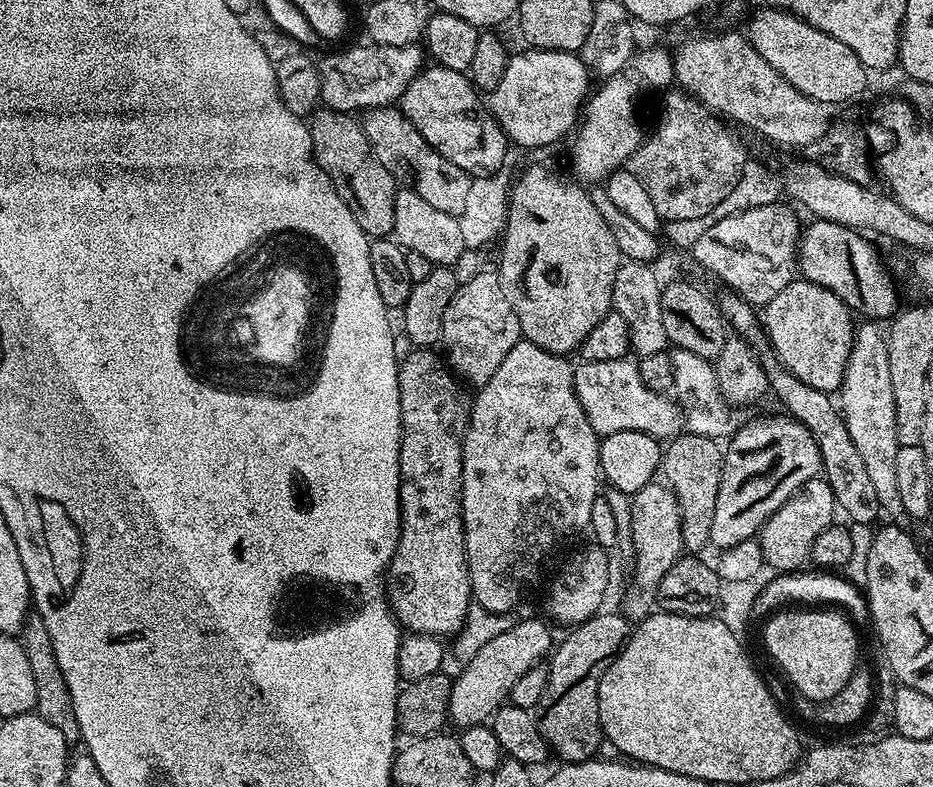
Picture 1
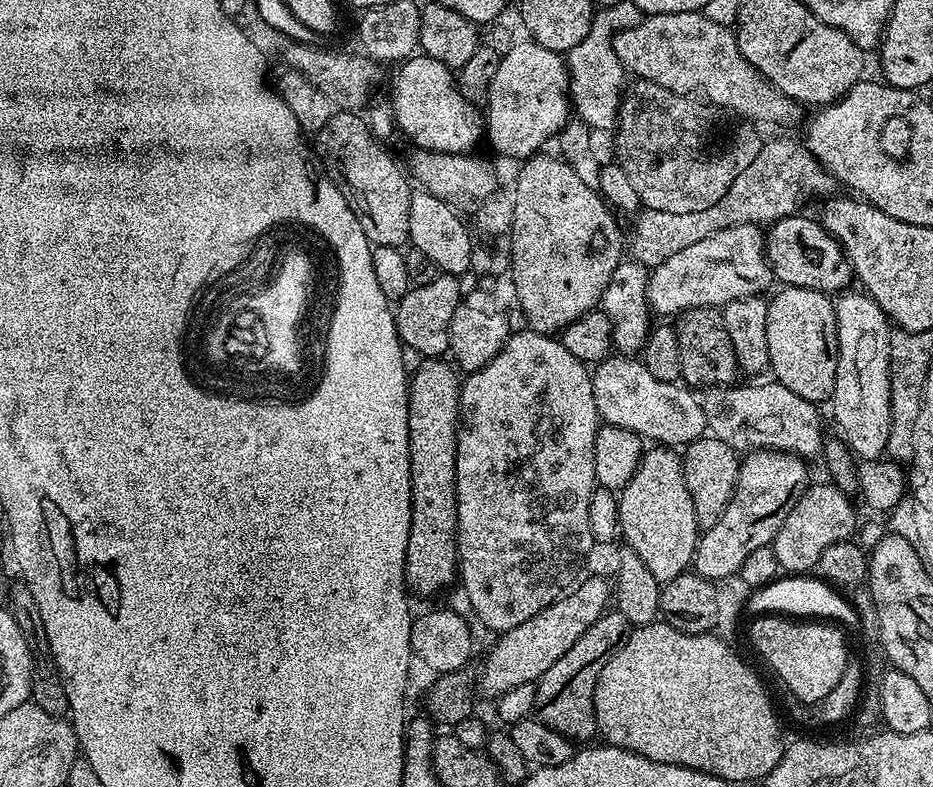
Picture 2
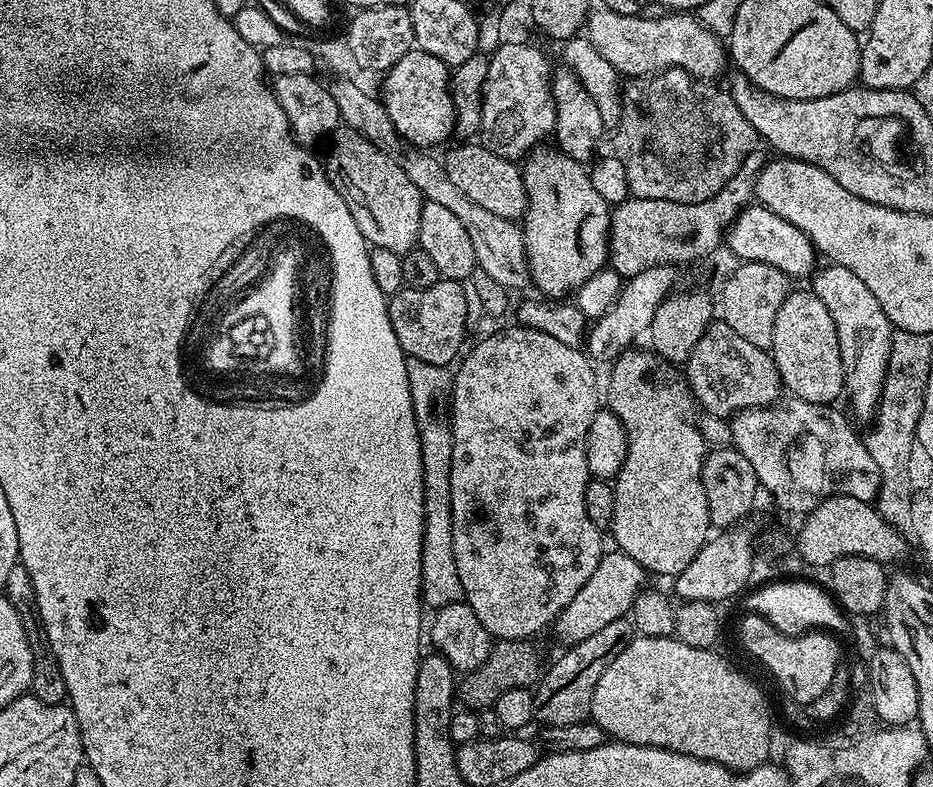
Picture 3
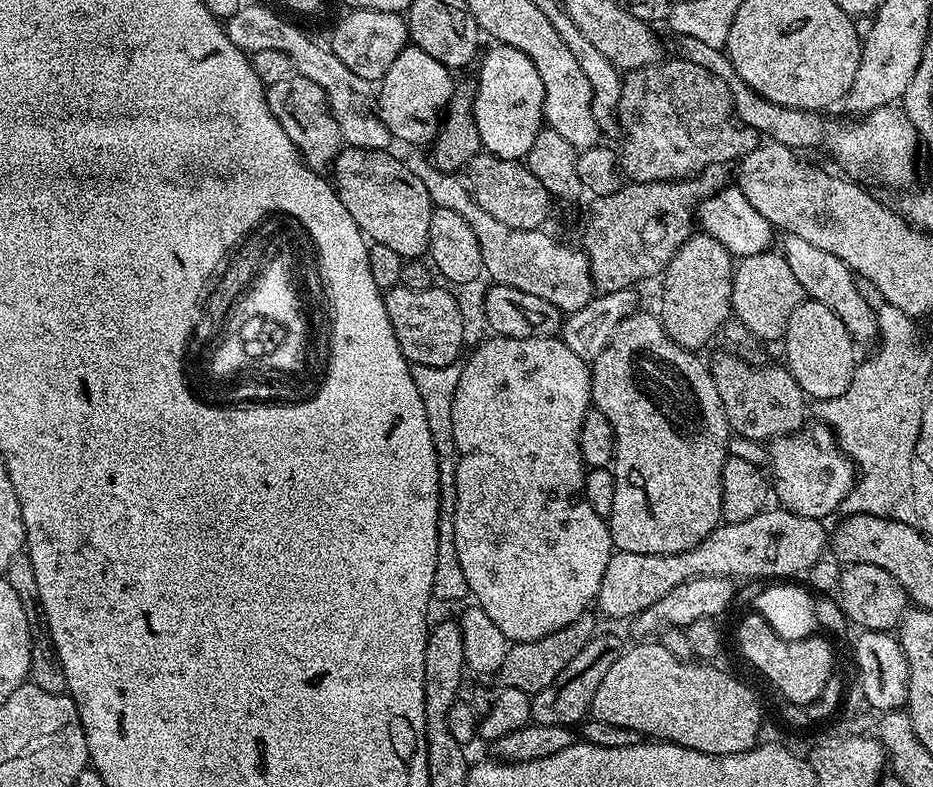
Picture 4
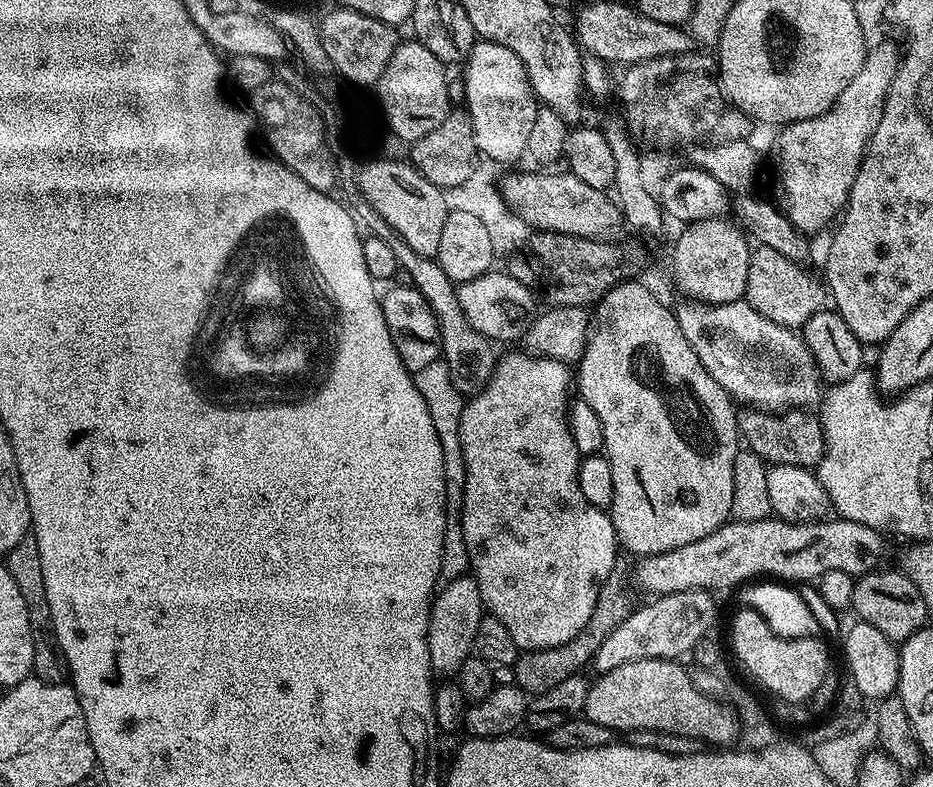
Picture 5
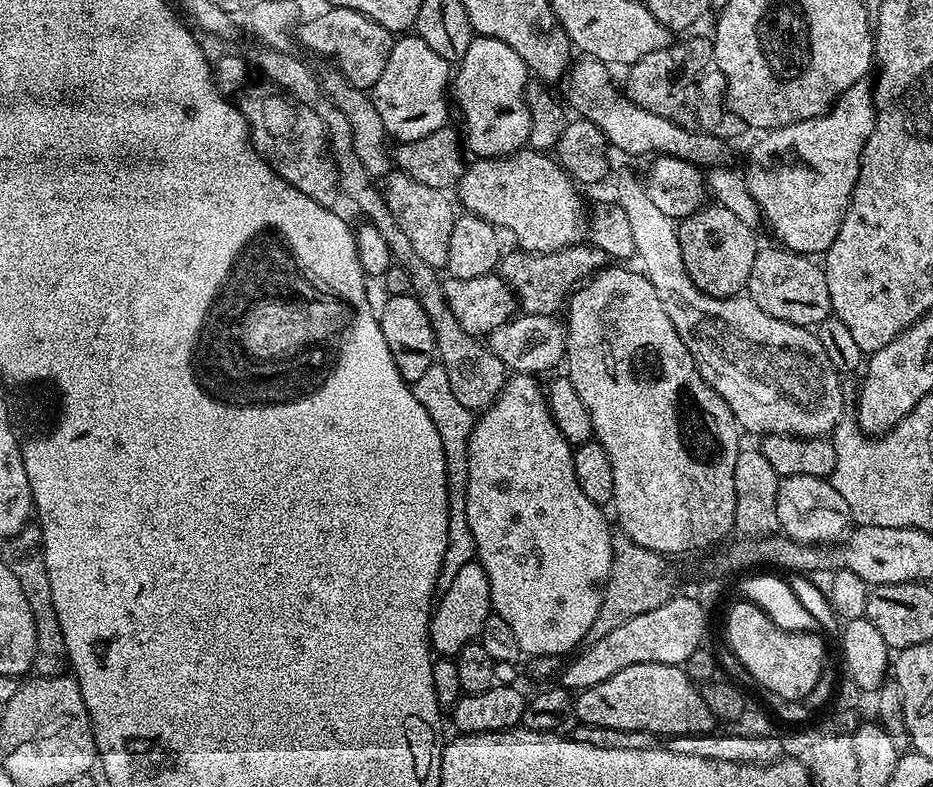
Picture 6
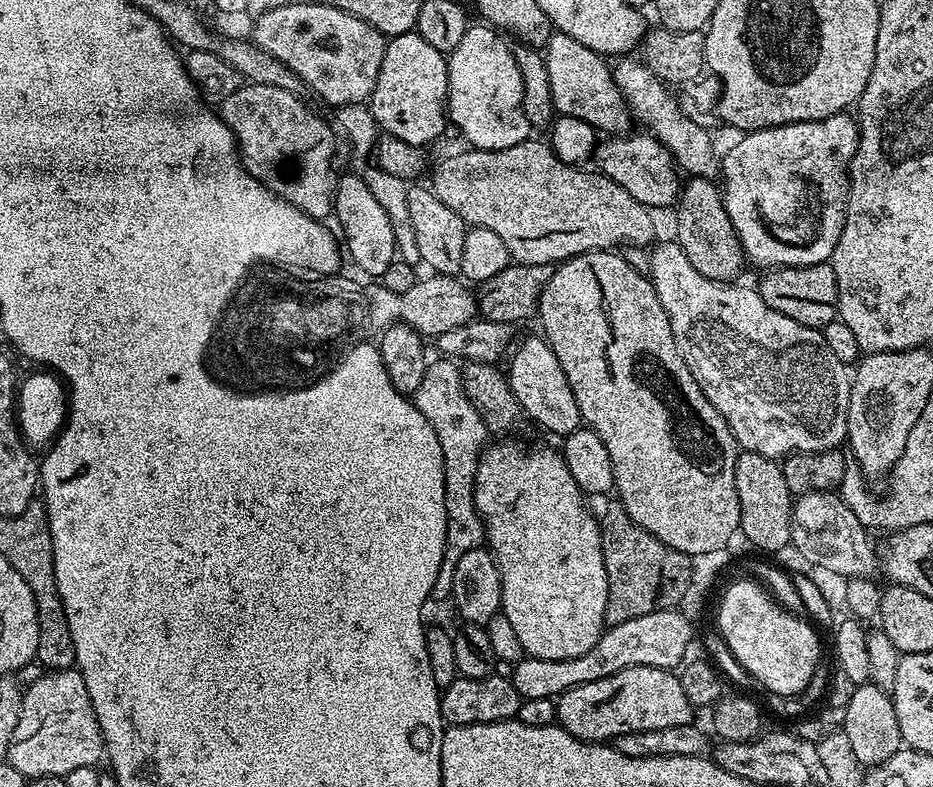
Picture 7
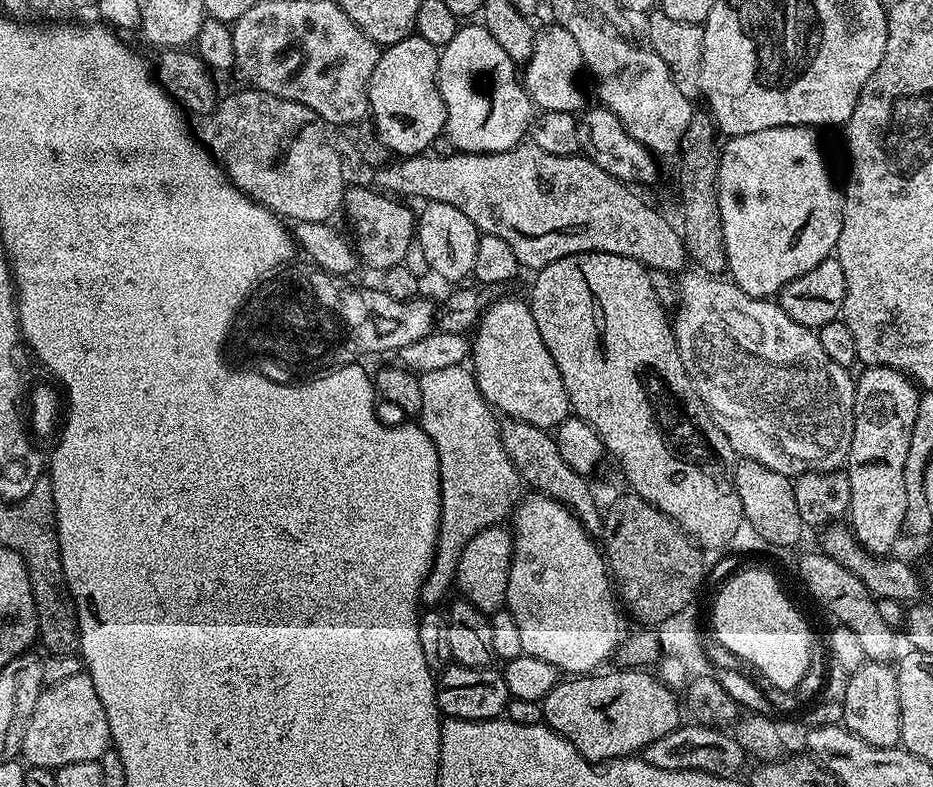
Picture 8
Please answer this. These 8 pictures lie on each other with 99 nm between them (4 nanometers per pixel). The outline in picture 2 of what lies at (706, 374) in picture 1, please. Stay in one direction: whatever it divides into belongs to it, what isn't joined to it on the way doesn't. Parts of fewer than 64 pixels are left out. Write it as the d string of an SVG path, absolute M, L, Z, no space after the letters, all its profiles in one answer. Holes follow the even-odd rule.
M775 380L754 386L717 386L702 396L708 432L726 442L738 454L750 451L790 452L801 459L821 453L824 434L819 408L813 401L802 399Z

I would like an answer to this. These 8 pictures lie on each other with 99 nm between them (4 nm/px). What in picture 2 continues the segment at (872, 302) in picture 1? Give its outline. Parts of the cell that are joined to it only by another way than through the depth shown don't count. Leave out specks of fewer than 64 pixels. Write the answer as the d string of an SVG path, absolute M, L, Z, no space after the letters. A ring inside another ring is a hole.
M800 215L783 216L767 229L766 251L773 277L789 288L805 288L829 294L845 291L851 285L848 283L853 283L854 277L842 246L824 229L819 219L811 220L808 216Z

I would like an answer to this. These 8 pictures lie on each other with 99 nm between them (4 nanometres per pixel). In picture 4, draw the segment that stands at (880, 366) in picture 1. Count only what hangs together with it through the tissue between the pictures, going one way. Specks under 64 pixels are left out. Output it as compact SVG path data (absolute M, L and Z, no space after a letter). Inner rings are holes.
M785 235L783 239L782 255L790 265L794 278L798 278L798 286L804 288L807 299L822 302L822 306L830 306L830 310L834 310L834 314L842 318L846 330L850 330L857 345L864 346L867 340L875 341L878 336L876 308L868 305L867 298L860 293L861 285L856 273L848 269L842 258L834 258L834 254L829 254L819 246L813 246L803 238Z

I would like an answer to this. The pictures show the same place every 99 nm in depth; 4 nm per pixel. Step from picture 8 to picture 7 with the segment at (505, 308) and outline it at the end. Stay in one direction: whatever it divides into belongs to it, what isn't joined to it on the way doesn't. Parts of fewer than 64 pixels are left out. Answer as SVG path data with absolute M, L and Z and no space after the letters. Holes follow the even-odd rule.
M528 336L520 345L515 345L516 353L514 348L512 361L510 356L506 367L508 388L527 419L529 416L538 427L553 432L557 438L563 438L582 426L578 402L574 402L574 390L570 390L570 382L566 382L566 374L558 358L554 358L554 350L547 340L536 336Z

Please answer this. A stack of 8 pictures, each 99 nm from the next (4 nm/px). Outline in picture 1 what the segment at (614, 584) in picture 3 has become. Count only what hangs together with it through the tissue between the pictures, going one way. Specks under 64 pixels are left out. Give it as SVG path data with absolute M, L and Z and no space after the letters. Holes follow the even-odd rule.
M517 619L512 628L487 642L478 654L474 654L474 658L467 660L461 667L464 669L461 670L460 677L457 675L452 681L448 707L449 721L453 725L456 723L457 729L488 724L496 711L504 707L511 697L514 682L518 682L518 678L526 674L526 670L537 667L553 651L553 625L547 619L544 620Z

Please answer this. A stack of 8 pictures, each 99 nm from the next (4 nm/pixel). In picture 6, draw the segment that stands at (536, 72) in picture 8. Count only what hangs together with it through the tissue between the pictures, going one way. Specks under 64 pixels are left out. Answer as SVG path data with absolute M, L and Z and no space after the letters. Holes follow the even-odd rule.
M577 59L566 73L562 96L567 107L579 119L594 122L594 126L602 130L602 134L615 151L617 148L628 156L648 156L647 158L655 157L657 154L673 156L688 160L697 166L716 166L723 161L720 159L724 156L725 141L721 137L711 136L709 132L692 132L689 128L675 124L670 118L662 118L650 110L642 110L642 106L635 104L621 91L618 84L612 81L612 76L608 72L611 72L609 65L601 60Z

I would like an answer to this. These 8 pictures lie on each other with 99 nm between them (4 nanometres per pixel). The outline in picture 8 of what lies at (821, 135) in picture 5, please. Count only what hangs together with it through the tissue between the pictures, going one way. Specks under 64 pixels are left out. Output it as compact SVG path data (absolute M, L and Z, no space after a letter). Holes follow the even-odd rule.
M774 126L770 130L754 130L754 134L742 134L731 137L720 149L720 165L718 166L718 210L722 214L722 238L726 246L728 259L727 275L733 284L756 300L767 300L775 297L794 278L814 270L822 261L829 259L836 251L838 234L844 221L844 197L841 189L836 188L832 176L828 173L828 164L824 161L824 152L816 141L817 133L811 128L802 126Z

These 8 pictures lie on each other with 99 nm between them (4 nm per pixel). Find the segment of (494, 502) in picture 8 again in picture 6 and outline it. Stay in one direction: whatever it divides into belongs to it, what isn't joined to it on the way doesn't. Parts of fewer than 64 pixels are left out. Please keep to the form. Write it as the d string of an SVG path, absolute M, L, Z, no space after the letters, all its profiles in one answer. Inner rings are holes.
M434 362L417 380L411 381L410 387L414 398L422 402L426 414L430 414L430 422L434 422L434 430L438 430L438 438L442 438L442 450L446 458L446 478L448 479L448 545L446 554L442 554L442 570L438 574L436 592L447 590L454 582L458 570L462 566L476 560L474 534L470 534L470 526L466 522L466 486L468 485L468 443L472 433L474 414L458 398L454 398L454 390L450 390L450 378L446 378L444 365Z

